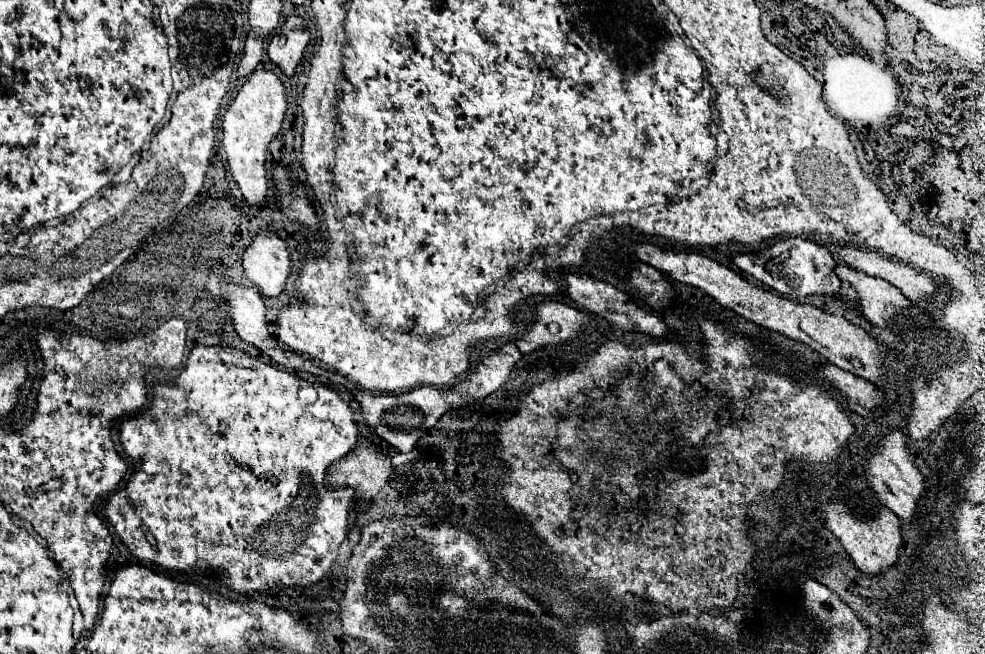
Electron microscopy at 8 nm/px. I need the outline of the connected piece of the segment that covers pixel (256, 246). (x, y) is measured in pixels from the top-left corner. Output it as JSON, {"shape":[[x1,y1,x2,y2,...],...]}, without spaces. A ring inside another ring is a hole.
{"shape":[[272,223,266,227,266,231,258,231,258,235,246,247,244,271,264,295,276,297,284,291,290,275,290,255,286,243,278,237]]}

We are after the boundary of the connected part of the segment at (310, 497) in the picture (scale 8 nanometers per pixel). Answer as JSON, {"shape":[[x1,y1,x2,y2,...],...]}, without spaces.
{"shape":[[194,347,194,359,192,359,192,385,194,389,186,389,188,393,188,409,182,407,182,389,180,389,180,375,174,381,174,385,160,385,156,383,156,397,150,403,150,407,132,419,126,419,122,423,120,441,124,445,124,453,134,459,132,475,124,489,116,491,102,507,102,513,112,523,118,537,128,545,130,553,142,561,156,563,164,567,166,571,186,571,196,565,208,565,212,571,222,571,214,575,205,570,205,575,191,576,192,583,211,587,219,590,220,585,230,587,234,591,264,591,272,585,310,585,314,581,320,581,322,575,328,571,332,561,338,555,338,545,346,537,346,525,348,525,348,509,354,499,354,489,328,489,324,487,324,473,330,463,344,457,358,441,358,427,354,421,354,415,348,407,348,403,338,395,336,391,320,385,310,383,306,379,300,379,296,375,290,375,288,371,280,371,272,365,262,363,256,357,248,357,232,347]]}

